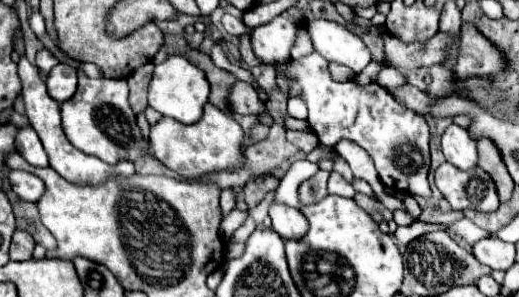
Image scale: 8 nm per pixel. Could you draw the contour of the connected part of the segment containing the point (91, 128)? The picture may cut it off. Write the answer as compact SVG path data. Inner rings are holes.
M79 68L79 86L71 100L61 104L61 118L63 118L63 130L69 138L69 142L91 156L101 158L107 164L117 164L121 160L137 162L139 158L147 156L151 152L149 142L143 138L141 128L137 124L137 118L129 106L129 86L127 80L119 78L99 78L91 80L81 68Z

